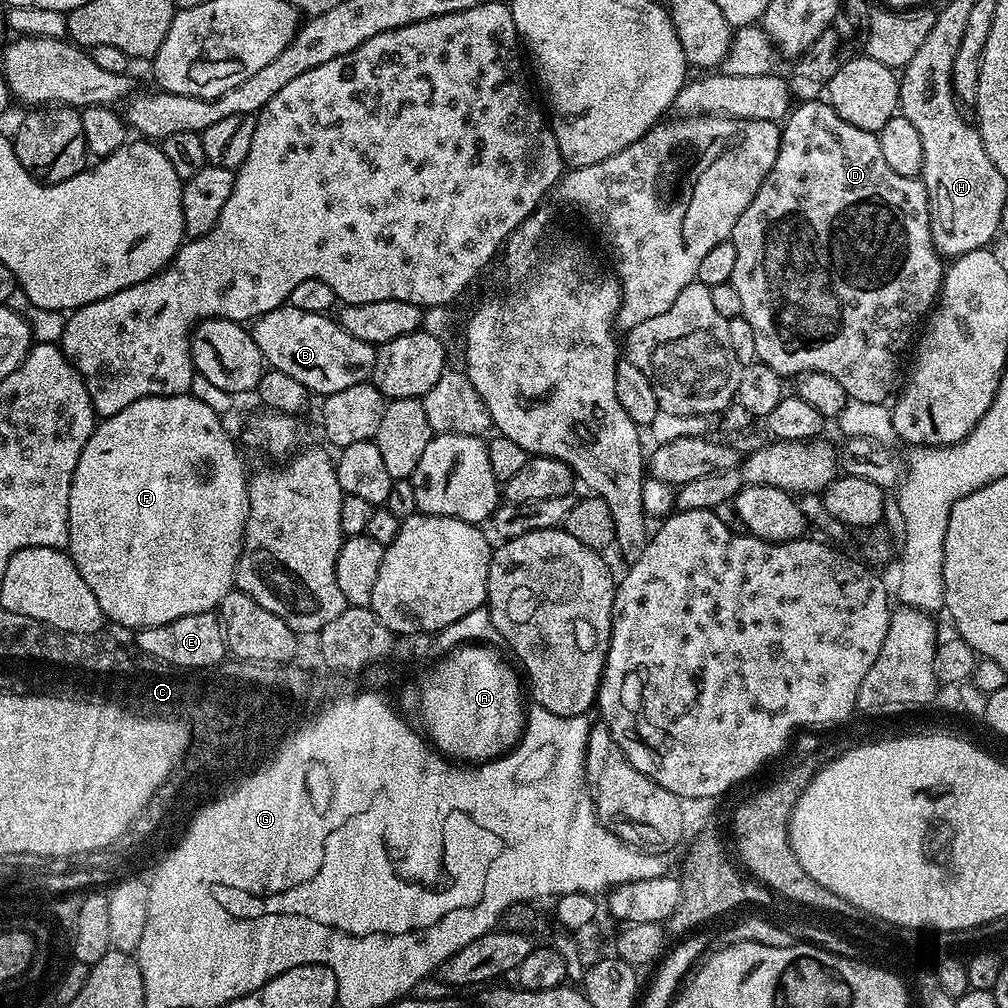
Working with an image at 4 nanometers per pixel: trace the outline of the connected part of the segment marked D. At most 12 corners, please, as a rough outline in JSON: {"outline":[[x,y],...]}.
{"outline":[[823,99],[730,238],[757,361],[885,403],[945,261]]}

